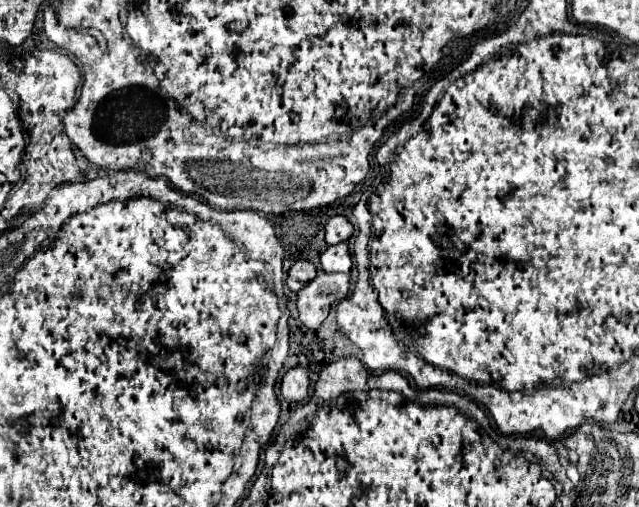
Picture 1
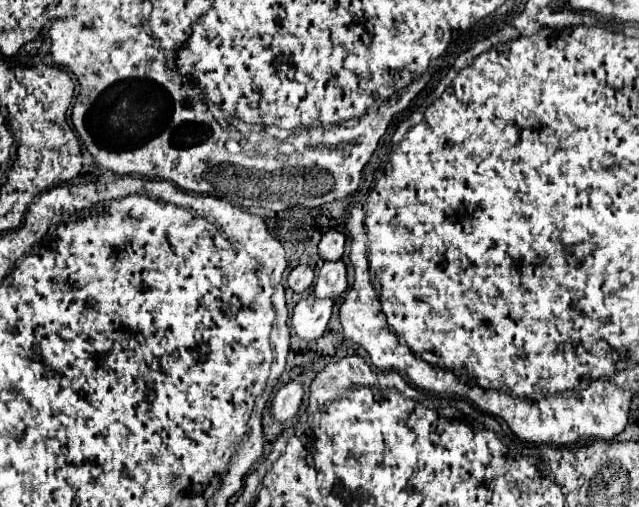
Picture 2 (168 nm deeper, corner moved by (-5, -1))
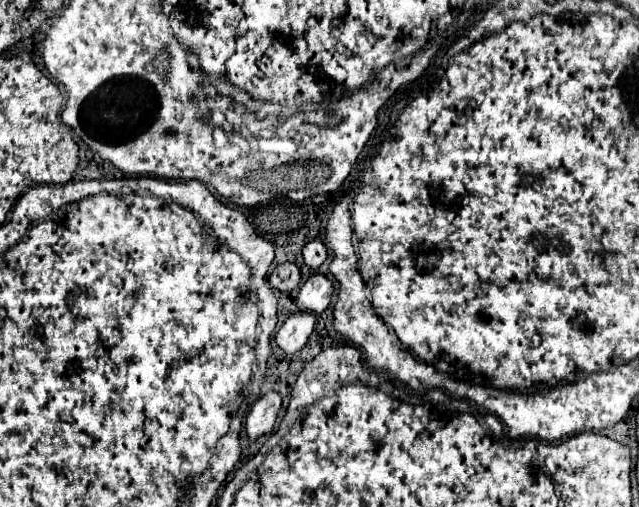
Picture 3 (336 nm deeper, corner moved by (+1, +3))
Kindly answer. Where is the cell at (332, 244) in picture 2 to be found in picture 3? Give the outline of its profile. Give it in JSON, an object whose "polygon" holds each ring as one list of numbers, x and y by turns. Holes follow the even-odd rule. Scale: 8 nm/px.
{"polygon":[[320,238,310,240,310,242,304,246,302,254,304,254,304,262,306,262,306,266,310,266,310,268,314,268,314,270,320,268,320,266,324,264,324,260,328,258,326,244,324,244]]}

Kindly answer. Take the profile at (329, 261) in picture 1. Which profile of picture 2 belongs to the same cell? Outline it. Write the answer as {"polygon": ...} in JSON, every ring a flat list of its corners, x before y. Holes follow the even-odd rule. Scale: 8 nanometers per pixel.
{"polygon":[[342,260,338,262,324,262,324,266,318,272,318,280,314,284,316,298,338,298,348,288,346,280,346,264]]}

